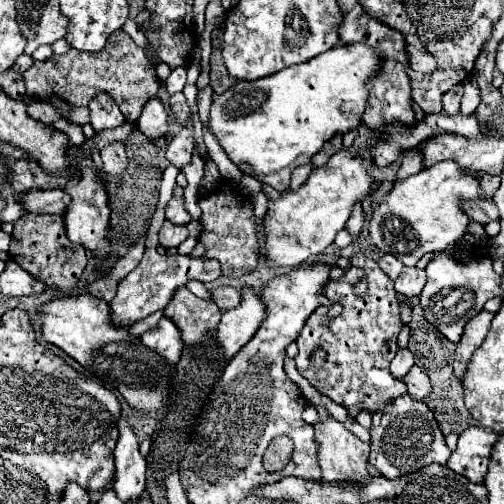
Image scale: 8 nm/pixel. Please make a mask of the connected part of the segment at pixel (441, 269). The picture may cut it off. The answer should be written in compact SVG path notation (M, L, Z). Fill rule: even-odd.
M435 253L431 263L427 265L427 285L421 291L419 299L425 311L425 319L433 323L447 339L457 343L463 335L465 323L473 319L473 315L483 311L483 305L491 297L501 297L501 277L493 271L491 261L487 257L463 261L445 253Z

